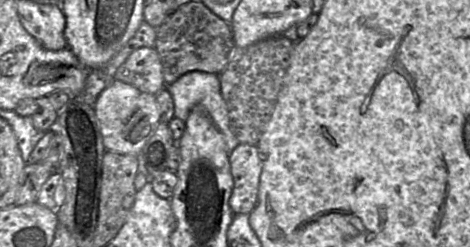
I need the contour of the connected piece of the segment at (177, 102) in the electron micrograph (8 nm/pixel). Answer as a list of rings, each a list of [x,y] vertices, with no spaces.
[[[191,71],[165,86],[174,103],[174,117],[185,122],[194,107],[202,107],[226,143],[228,157],[239,144],[229,127],[229,116],[217,74]]]

